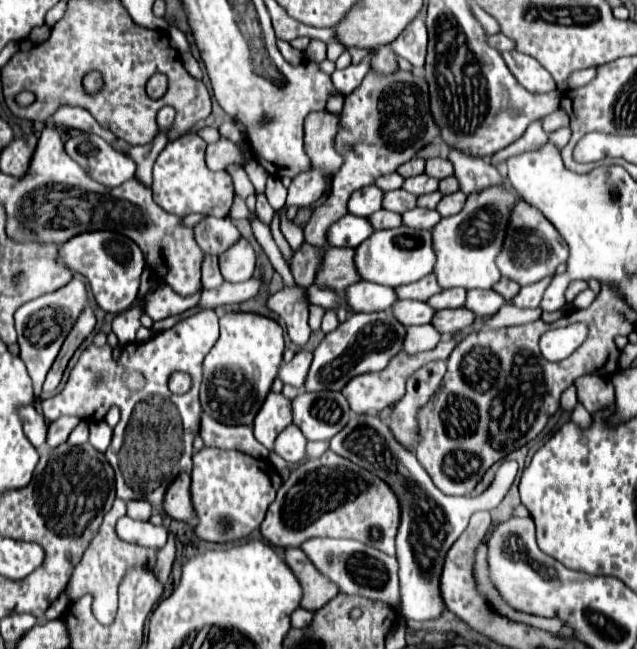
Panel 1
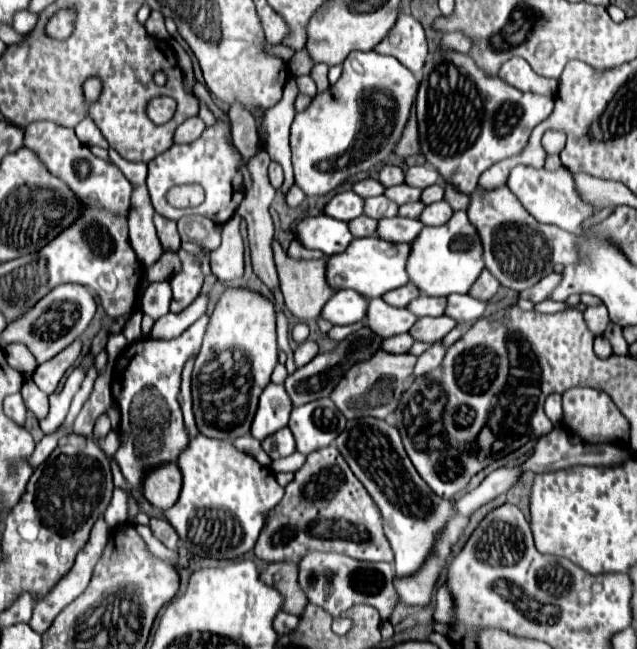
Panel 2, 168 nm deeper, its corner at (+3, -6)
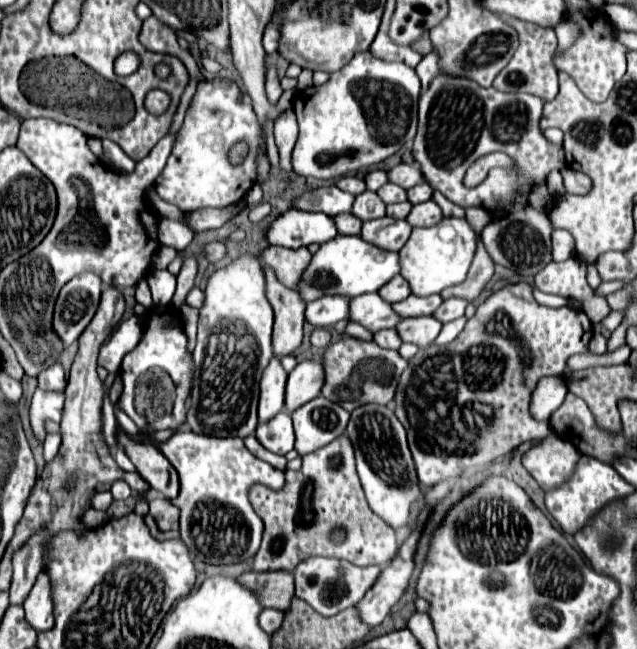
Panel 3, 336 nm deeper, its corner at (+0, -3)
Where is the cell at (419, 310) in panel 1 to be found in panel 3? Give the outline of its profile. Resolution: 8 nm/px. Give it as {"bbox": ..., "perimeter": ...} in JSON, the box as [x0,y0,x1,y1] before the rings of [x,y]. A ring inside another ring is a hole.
{"bbox":[350,294,402,334],"perimeter":[[[362,294],[358,298],[352,298],[354,304],[350,304],[350,320],[362,324],[372,334],[388,328],[396,328],[396,324],[402,320],[392,304],[388,304],[380,294]]]}

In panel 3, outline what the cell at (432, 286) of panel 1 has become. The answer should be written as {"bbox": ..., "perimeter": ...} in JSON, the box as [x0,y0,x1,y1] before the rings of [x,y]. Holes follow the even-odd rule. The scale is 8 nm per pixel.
{"bbox":[380,276,410,304],"perimeter":[[[398,276],[398,278],[390,280],[390,284],[382,286],[380,296],[382,296],[386,302],[394,304],[394,302],[400,302],[400,300],[404,300],[404,298],[410,296],[410,286],[406,284],[406,280],[404,280],[402,276]]]}

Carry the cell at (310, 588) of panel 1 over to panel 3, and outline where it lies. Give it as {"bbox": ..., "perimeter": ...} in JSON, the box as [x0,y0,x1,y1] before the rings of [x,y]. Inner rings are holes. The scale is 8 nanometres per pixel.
{"bbox":[238,572,294,612],"perimeter":[[[246,572],[238,580],[240,584],[246,584],[260,594],[264,608],[274,608],[282,612],[290,608],[290,602],[294,598],[294,576],[290,572]]]}

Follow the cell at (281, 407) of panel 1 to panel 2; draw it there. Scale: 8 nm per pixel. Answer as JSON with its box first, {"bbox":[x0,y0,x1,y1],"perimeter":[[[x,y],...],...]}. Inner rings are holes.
{"bbox":[251,383,293,441],"perimeter":[[[269,383],[261,393],[259,409],[251,425],[251,435],[261,441],[267,435],[283,429],[289,421],[291,409],[293,405],[291,405],[291,399],[287,397],[285,387],[277,383]]]}

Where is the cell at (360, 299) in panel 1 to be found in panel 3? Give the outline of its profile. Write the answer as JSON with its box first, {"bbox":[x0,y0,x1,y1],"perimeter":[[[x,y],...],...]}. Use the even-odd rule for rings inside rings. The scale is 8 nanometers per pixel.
{"bbox":[306,296,350,328],"perimeter":[[[322,296],[306,306],[306,320],[316,328],[334,326],[340,320],[350,316],[350,298],[348,296]]]}

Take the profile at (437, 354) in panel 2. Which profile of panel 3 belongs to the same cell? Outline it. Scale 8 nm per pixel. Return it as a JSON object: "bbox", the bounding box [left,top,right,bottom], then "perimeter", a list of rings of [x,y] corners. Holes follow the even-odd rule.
{"bbox":[434,318,466,346],"perimeter":[[[458,318],[458,320],[446,322],[446,324],[444,324],[444,328],[442,328],[442,332],[440,332],[440,334],[438,334],[438,338],[434,340],[434,344],[436,344],[436,346],[442,346],[442,344],[452,342],[452,340],[462,332],[464,324],[466,324],[466,318]]]}

